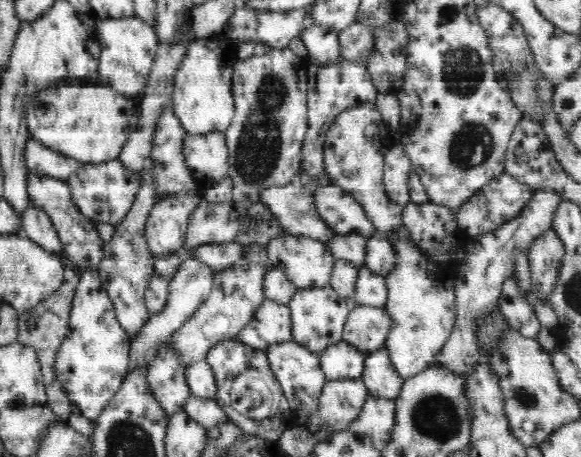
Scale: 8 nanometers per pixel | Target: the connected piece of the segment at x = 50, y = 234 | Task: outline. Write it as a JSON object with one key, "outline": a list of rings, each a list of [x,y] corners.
{"outline":[[[29,205],[21,213],[23,236],[43,249],[54,254],[62,254],[62,243],[52,218],[41,207]]]}

